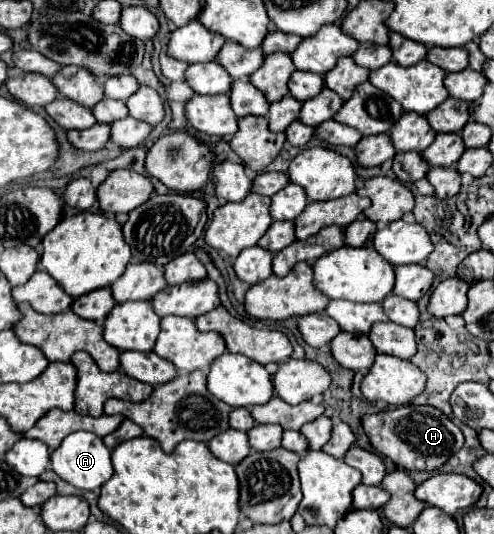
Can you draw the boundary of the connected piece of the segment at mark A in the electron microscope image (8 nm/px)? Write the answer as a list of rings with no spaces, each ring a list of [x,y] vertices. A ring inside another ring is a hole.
[[[73,432],[61,442],[57,450],[51,452],[53,470],[71,486],[81,490],[97,490],[113,476],[111,450],[103,444],[103,440],[93,432]]]

